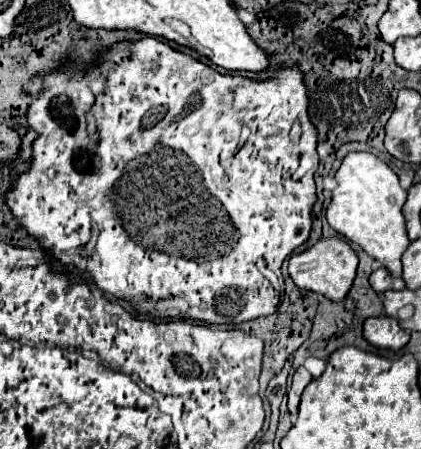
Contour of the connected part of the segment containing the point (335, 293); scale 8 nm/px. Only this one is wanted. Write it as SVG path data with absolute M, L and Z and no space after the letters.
M337 237L321 239L313 247L305 249L303 253L293 255L289 259L289 275L291 275L291 279L295 281L295 285L299 289L321 293L321 295L329 297L335 303L343 301L347 291L351 289L351 283L355 279L355 269L357 269L355 251L349 247L349 243L345 243L345 241L337 239Z

